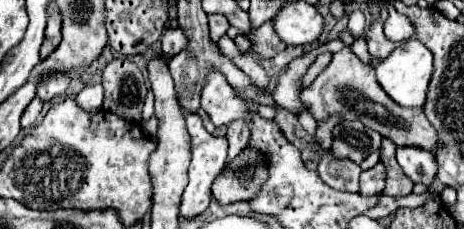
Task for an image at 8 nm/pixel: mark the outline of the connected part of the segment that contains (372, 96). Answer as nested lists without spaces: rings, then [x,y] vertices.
[[[344,46],[332,54],[330,64],[314,78],[308,88],[300,90],[300,102],[318,124],[330,116],[342,116],[342,120],[360,120],[368,128],[374,128],[382,138],[392,140],[396,146],[420,146],[434,150],[438,142],[436,130],[426,120],[422,108],[402,108],[392,102],[388,94],[378,86],[374,68],[364,66],[350,46]]]

